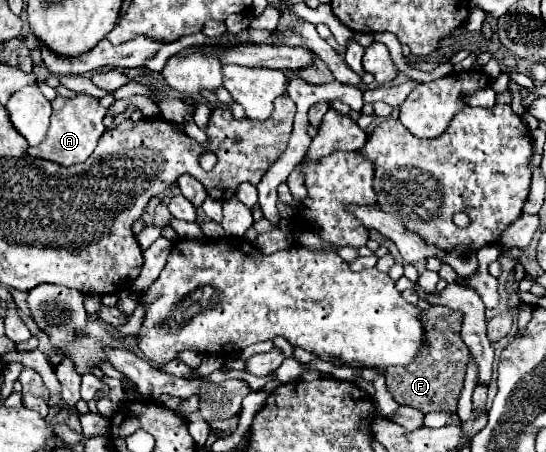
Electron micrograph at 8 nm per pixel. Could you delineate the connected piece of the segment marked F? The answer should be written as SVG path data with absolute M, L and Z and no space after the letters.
M435 305L423 311L423 323L427 331L427 345L419 351L417 359L409 367L389 367L385 373L387 389L399 405L415 407L421 413L429 411L457 411L457 397L463 389L463 377L467 367L467 345L459 339L459 319L443 317L443 305Z

